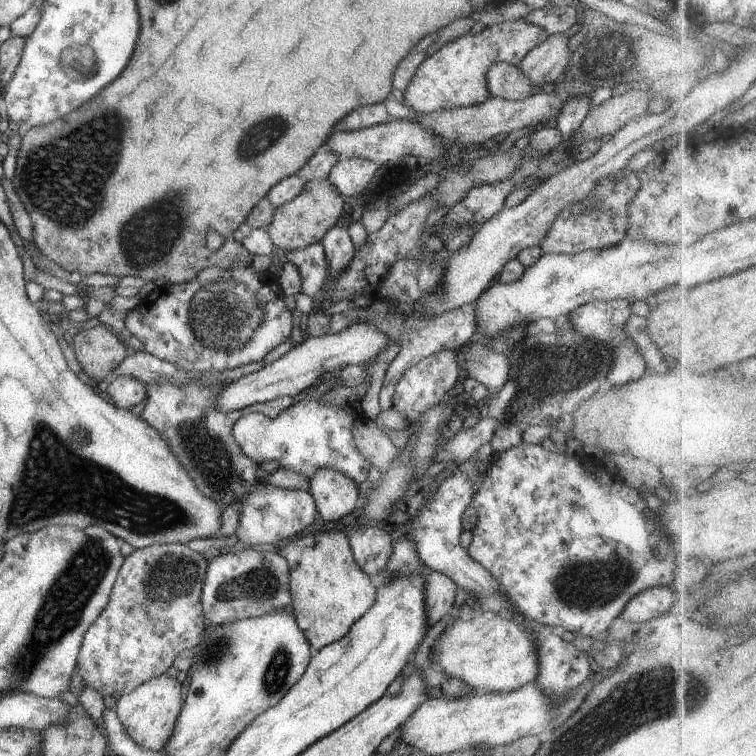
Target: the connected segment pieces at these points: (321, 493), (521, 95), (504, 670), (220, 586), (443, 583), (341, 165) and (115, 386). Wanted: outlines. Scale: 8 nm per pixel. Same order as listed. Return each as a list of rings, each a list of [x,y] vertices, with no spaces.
[[[318,468],[309,479],[307,490],[314,499],[318,514],[327,526],[356,508],[359,485],[346,474],[332,468]]]
[[[506,62],[492,64],[486,74],[490,96],[510,100],[524,100],[534,92],[532,82],[524,76],[517,65]]]
[[[494,612],[459,617],[440,634],[430,649],[430,661],[442,668],[445,678],[464,680],[476,695],[507,693],[522,688],[538,676],[538,652],[532,630]]]
[[[250,546],[247,548],[248,550],[228,549],[209,561],[200,596],[205,630],[278,610],[293,610],[289,589],[290,566],[286,558],[278,552],[260,552],[252,550]]]
[[[431,571],[424,580],[424,606],[426,606],[426,618],[431,627],[442,616],[454,612],[454,598],[458,592],[458,586],[441,572]]]
[[[341,158],[332,168],[329,181],[342,196],[358,196],[370,184],[378,166],[362,158]]]
[[[117,376],[108,380],[106,388],[110,402],[124,410],[131,410],[146,398],[146,383],[132,378],[132,376]]]

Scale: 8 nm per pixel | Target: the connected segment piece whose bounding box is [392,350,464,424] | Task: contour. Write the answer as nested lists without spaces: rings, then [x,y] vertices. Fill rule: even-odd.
[[[443,350],[430,354],[412,365],[398,379],[394,386],[392,409],[404,413],[409,422],[416,424],[420,422],[420,416],[430,410],[430,406],[436,406],[443,399],[446,392],[459,387],[463,377],[462,363],[458,362],[458,356],[454,352]]]

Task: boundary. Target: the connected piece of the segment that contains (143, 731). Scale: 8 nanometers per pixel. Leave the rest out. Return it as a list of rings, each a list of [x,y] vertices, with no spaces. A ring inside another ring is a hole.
[[[160,675],[143,682],[138,688],[124,694],[116,702],[116,714],[124,727],[124,732],[134,744],[160,752],[174,734],[176,718],[182,710],[182,684],[168,675]]]

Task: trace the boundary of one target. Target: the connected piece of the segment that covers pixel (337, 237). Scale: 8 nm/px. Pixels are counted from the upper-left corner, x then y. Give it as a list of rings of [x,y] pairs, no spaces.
[[[334,226],[321,240],[326,252],[326,264],[330,278],[338,278],[342,270],[348,268],[350,260],[354,258],[355,246],[350,239],[348,229]]]

